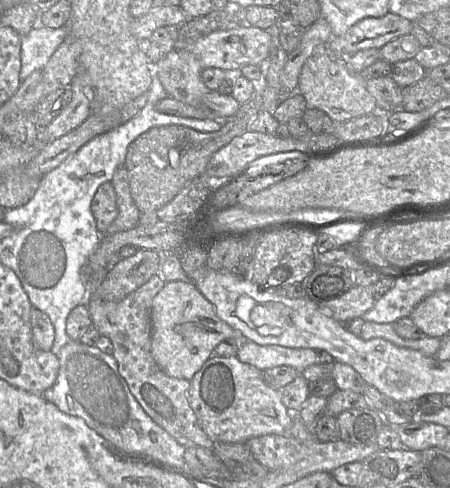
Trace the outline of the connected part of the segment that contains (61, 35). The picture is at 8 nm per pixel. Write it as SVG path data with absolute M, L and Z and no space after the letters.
M38 24L26 36L22 37L19 73L21 82L31 73L46 65L67 35L67 26L51 29Z

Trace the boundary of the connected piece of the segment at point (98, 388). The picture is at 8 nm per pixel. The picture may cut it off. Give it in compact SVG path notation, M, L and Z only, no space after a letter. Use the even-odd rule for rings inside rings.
M70 340L57 354L59 371L55 383L42 396L62 412L84 419L117 451L137 457L144 464L167 464L185 471L185 447L158 425L141 407L118 371L112 354L106 354L95 345Z

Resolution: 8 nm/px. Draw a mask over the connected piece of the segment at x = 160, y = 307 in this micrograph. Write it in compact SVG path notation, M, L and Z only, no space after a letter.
M166 282L152 301L151 321L151 354L170 377L191 380L224 339L234 338L240 345L249 341L239 330L219 318L214 305L193 282Z

